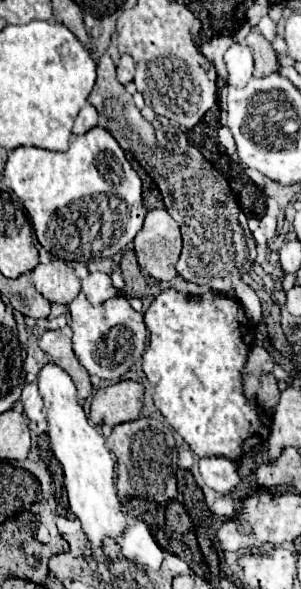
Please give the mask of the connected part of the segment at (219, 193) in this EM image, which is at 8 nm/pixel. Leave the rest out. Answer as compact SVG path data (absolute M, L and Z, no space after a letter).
M106 53L98 61L98 79L88 101L98 111L98 125L110 131L120 147L130 151L132 157L156 181L164 197L166 211L174 221L178 221L184 239L184 247L176 263L178 275L214 291L234 291L244 305L246 317L258 325L262 319L260 299L248 285L240 281L240 277L250 271L256 259L256 245L248 227L240 227L240 207L230 191L228 181L202 157L198 149L190 147L190 151L184 155L172 155L158 145L154 127L140 115L132 95L116 79L116 67Z

